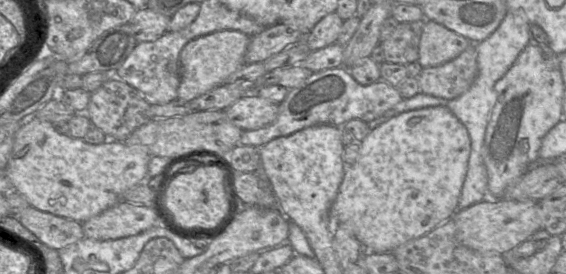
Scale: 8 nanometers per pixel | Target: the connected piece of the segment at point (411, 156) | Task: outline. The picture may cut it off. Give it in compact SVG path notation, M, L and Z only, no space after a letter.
M431 106L400 113L379 125L372 125L369 134L359 144L359 156L354 164L347 166L337 196L330 208L330 214L338 220L339 225L343 225L347 230L352 232L365 251L377 253L392 252L406 242L429 233L437 226L453 217L458 210L458 202L466 177L471 151L471 140L467 128L449 108L445 106Z

